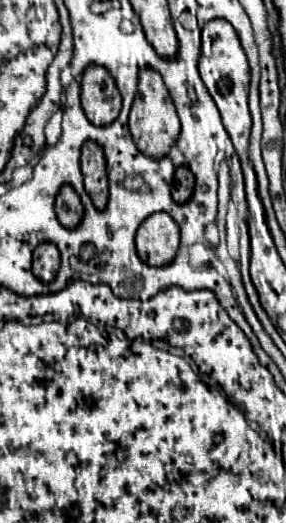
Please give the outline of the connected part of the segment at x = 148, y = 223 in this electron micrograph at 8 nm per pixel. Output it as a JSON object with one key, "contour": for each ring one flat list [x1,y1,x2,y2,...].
{"contour":[[153,213,139,225,135,243,147,265,165,265,179,249,179,225,169,213]]}

